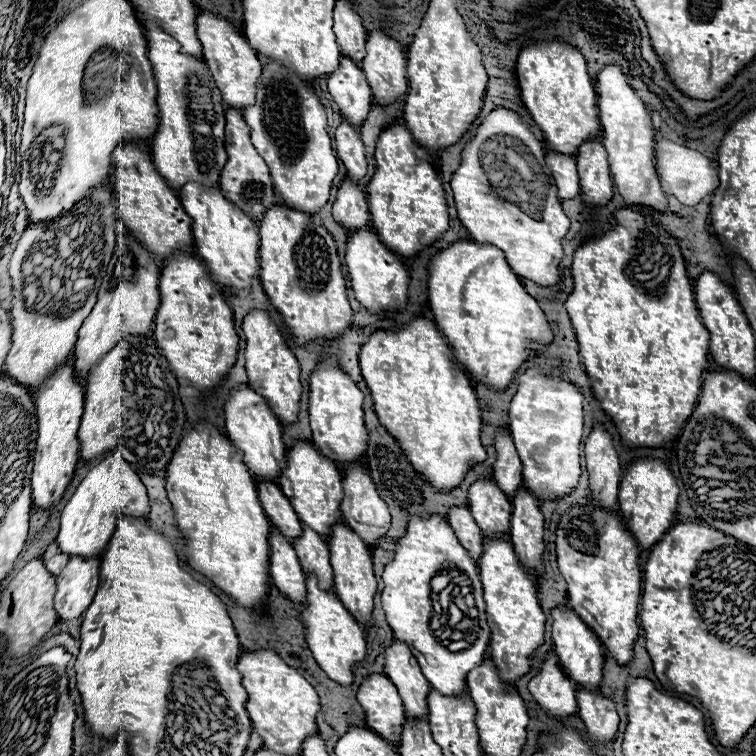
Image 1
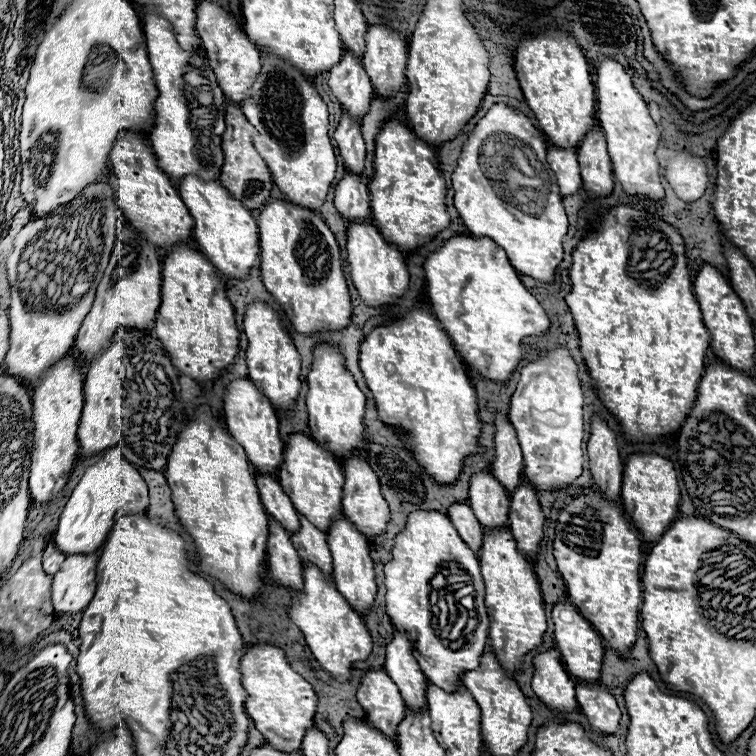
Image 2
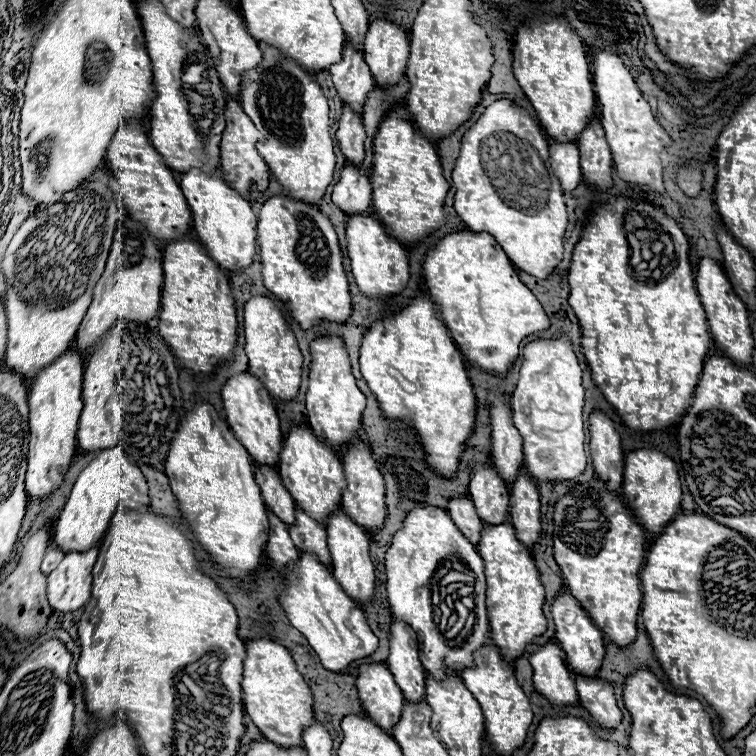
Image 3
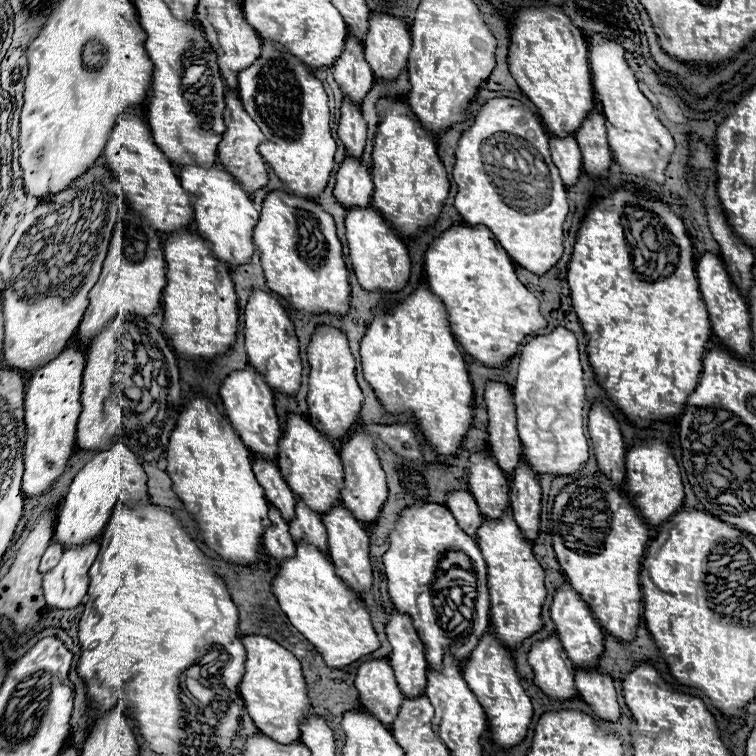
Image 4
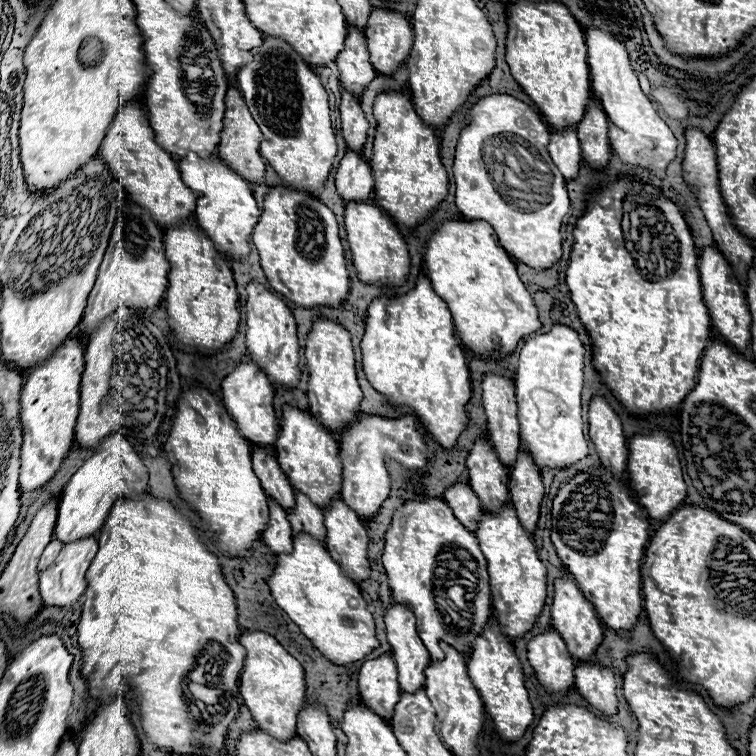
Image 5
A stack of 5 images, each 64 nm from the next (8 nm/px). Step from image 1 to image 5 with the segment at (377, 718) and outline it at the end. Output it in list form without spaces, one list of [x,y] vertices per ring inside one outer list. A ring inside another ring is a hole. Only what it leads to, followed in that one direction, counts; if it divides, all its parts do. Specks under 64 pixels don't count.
[[[392,654],[366,660],[360,668],[358,686],[362,702],[378,716],[384,716],[384,720],[390,720],[392,708],[396,706],[396,700],[400,700],[398,668]]]

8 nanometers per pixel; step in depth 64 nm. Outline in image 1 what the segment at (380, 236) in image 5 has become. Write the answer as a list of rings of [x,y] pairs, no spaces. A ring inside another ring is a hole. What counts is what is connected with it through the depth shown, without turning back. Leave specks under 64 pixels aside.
[[[354,230],[348,240],[346,248],[346,264],[348,264],[348,274],[352,280],[352,288],[356,294],[356,300],[372,310],[372,312],[382,312],[382,310],[402,310],[406,300],[408,300],[408,272],[404,268],[404,262],[400,260],[398,254],[388,250],[380,240],[374,230]]]

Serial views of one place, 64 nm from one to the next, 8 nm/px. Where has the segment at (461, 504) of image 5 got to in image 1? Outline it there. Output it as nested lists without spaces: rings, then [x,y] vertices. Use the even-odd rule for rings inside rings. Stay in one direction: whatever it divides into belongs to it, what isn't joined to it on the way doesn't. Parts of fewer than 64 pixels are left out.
[[[466,506],[452,508],[448,512],[448,522],[452,524],[452,528],[454,528],[458,540],[464,544],[464,548],[468,548],[470,556],[474,560],[478,560],[482,546],[484,546],[484,536],[482,536],[482,530],[478,528],[478,524],[474,522],[470,510]]]

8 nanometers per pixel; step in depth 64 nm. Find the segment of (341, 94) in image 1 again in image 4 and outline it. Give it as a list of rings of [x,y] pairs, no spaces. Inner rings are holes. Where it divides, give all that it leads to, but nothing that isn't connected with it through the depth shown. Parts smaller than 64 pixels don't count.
[[[348,36],[346,48],[334,62],[334,80],[346,96],[352,96],[358,104],[370,92],[374,84],[374,72],[364,60],[364,46],[358,38]]]

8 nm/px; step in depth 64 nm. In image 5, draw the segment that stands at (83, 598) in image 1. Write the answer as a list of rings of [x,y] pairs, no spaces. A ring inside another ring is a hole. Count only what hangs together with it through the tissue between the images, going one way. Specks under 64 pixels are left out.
[[[94,536],[64,544],[54,566],[40,572],[40,596],[46,606],[70,606],[86,590],[84,574],[98,552]]]

